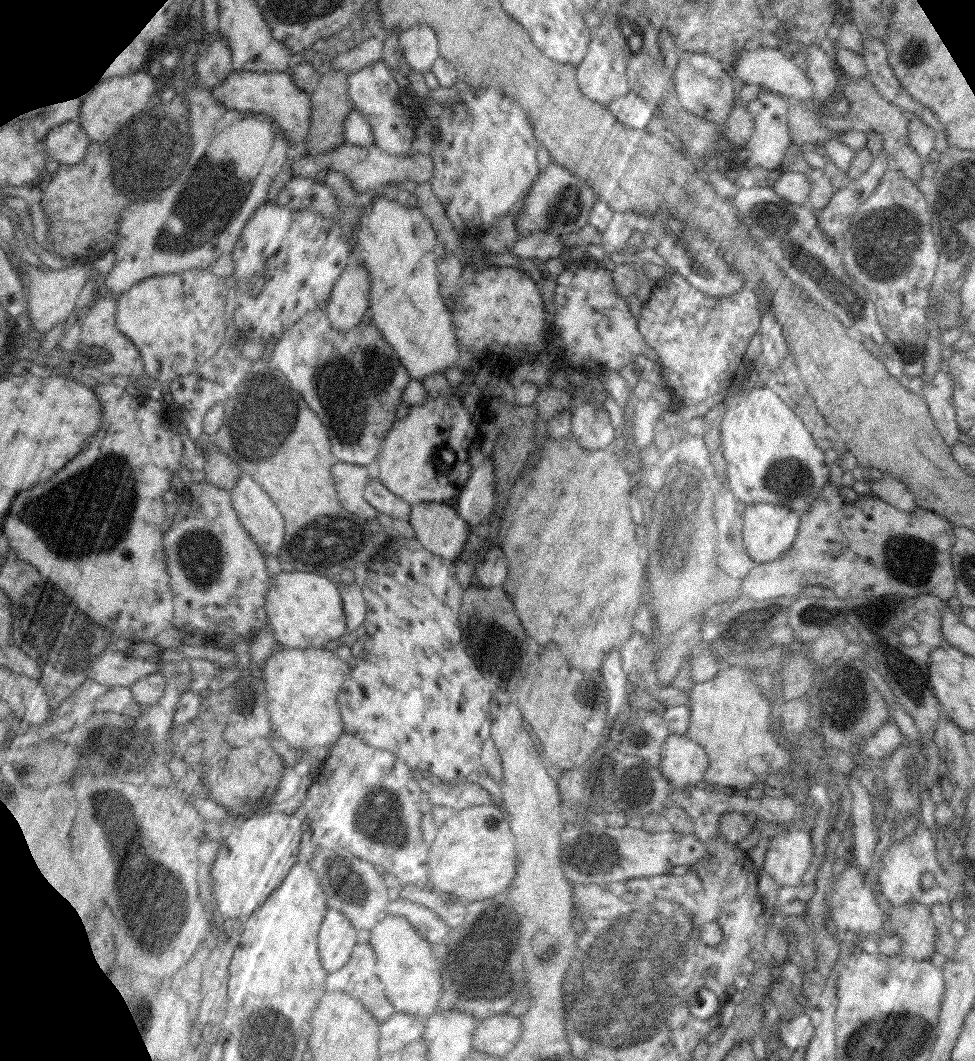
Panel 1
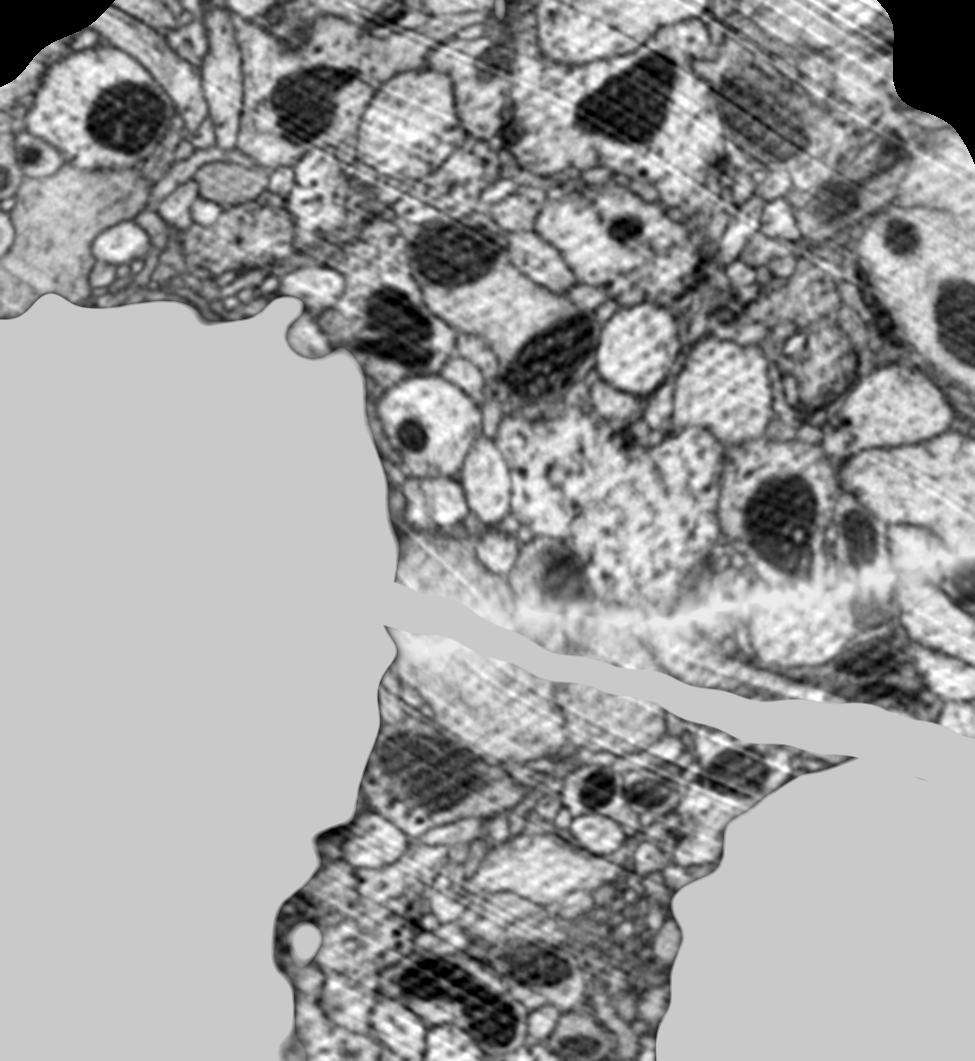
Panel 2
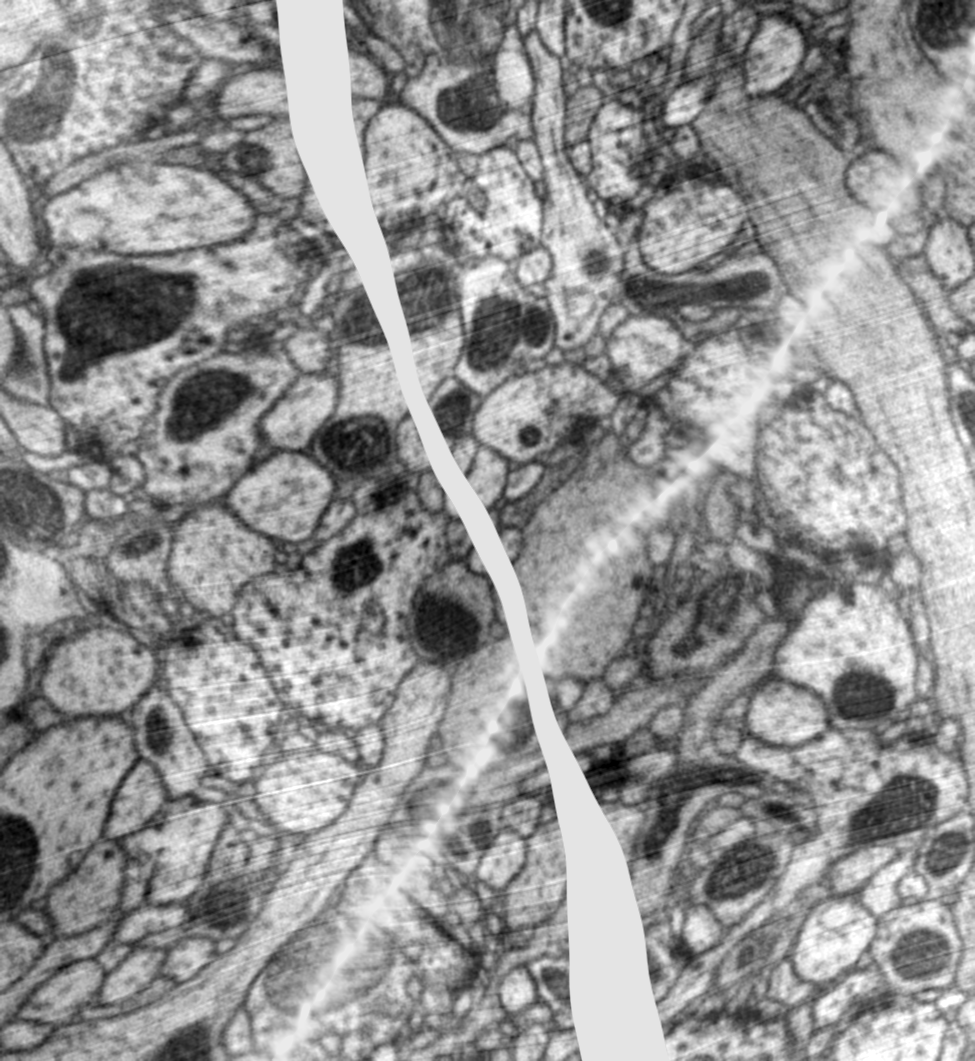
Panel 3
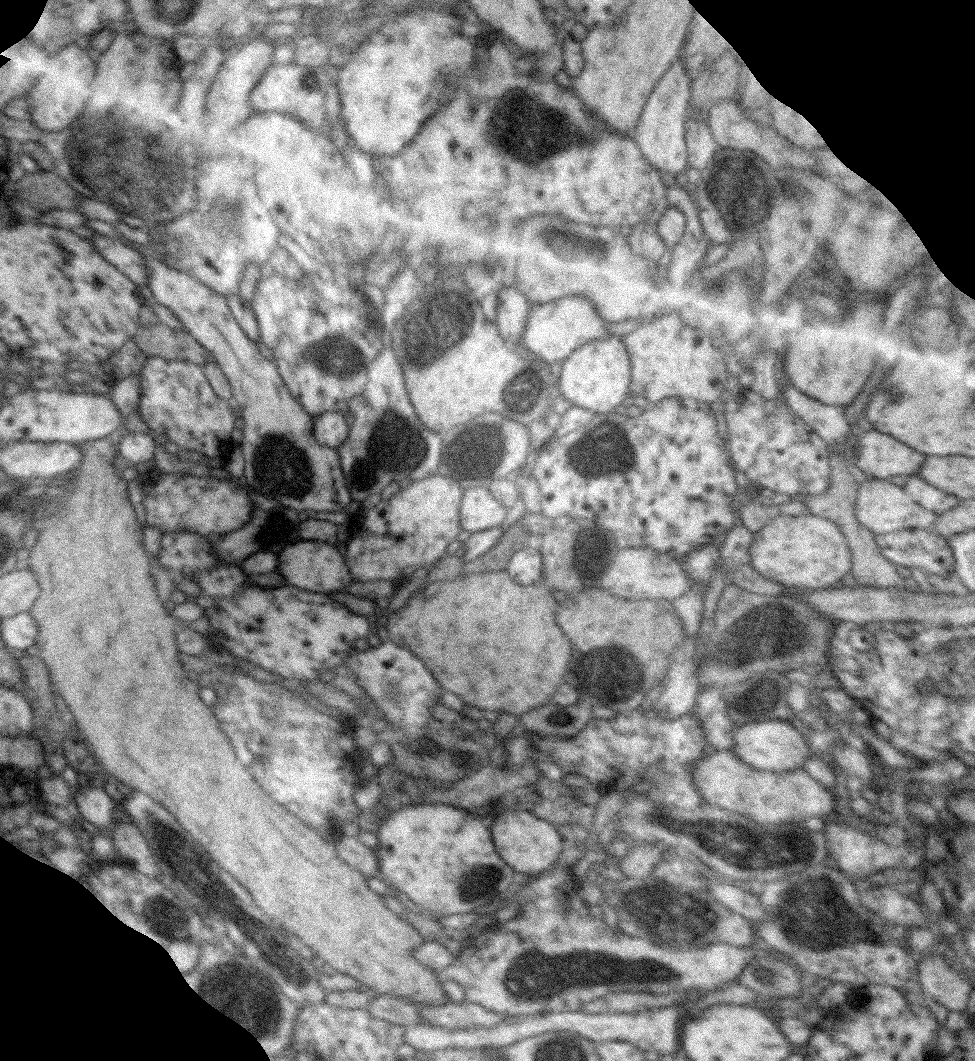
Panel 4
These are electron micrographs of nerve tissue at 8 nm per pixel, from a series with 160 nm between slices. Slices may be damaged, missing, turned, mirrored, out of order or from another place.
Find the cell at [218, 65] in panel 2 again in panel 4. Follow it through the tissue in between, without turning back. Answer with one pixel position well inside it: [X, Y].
[284, 459]

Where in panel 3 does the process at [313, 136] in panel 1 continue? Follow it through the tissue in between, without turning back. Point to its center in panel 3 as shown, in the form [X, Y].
[579, 113]

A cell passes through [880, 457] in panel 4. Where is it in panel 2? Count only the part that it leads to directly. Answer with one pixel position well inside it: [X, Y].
[910, 546]

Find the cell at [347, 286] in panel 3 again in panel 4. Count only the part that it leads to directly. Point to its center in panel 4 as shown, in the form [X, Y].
[406, 285]

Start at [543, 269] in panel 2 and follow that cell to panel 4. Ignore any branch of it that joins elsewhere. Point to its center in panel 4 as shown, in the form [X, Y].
[556, 332]

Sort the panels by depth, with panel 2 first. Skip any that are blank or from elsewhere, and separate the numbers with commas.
2, 1, 3, 4

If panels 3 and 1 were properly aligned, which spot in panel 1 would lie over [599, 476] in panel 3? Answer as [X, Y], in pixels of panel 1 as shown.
[542, 455]

